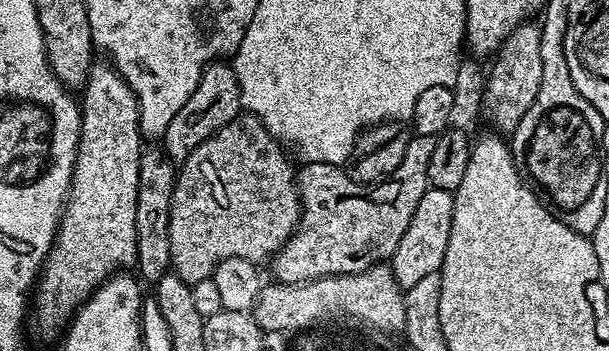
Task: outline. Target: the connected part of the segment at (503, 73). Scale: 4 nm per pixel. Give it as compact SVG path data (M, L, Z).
M523 23L503 39L498 48L494 66L486 77L486 94L482 97L482 109L490 120L491 130L502 135L513 134L515 127L524 119L528 107L532 107L532 99L536 99L536 91L540 91L540 31L541 24Z

